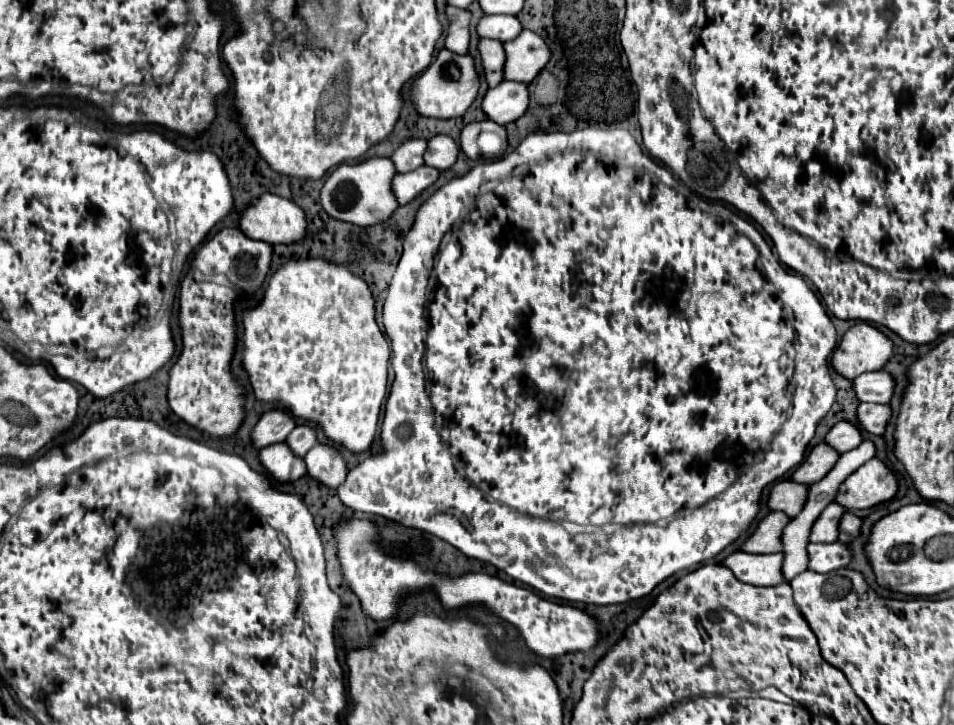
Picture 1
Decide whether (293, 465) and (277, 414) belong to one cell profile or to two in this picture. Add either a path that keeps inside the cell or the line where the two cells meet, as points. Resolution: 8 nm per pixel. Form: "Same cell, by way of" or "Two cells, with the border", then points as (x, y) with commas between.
Two cells, with the border (260, 449), (263, 449), (265, 446), (270, 446), (271, 444), (276, 444), (277, 442), (285, 441)

